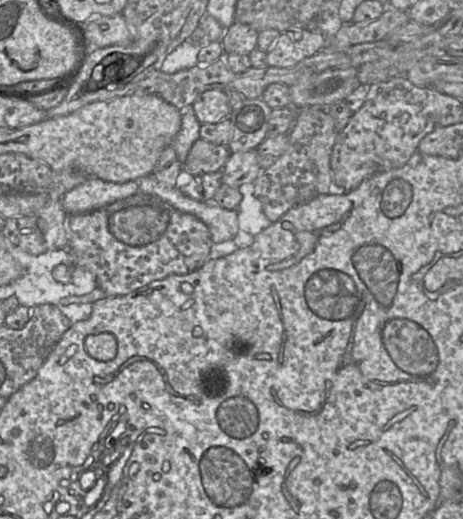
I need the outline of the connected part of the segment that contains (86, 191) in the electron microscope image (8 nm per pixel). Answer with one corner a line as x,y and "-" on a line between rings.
88,177
63,196
62,205
67,214
81,214
131,196
138,190
138,182
135,180
115,183

